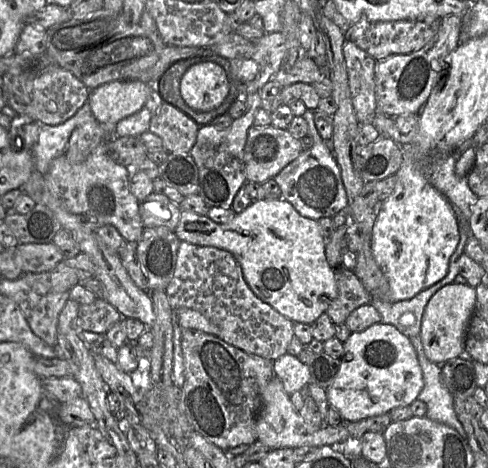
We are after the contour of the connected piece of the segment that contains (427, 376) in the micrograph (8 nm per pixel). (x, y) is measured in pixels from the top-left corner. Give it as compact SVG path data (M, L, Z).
M419 336L408 337L414 346L423 373L424 387L418 396L427 406L426 417L454 428L466 439L466 433L454 410L453 395L441 378L441 366L430 361Z

